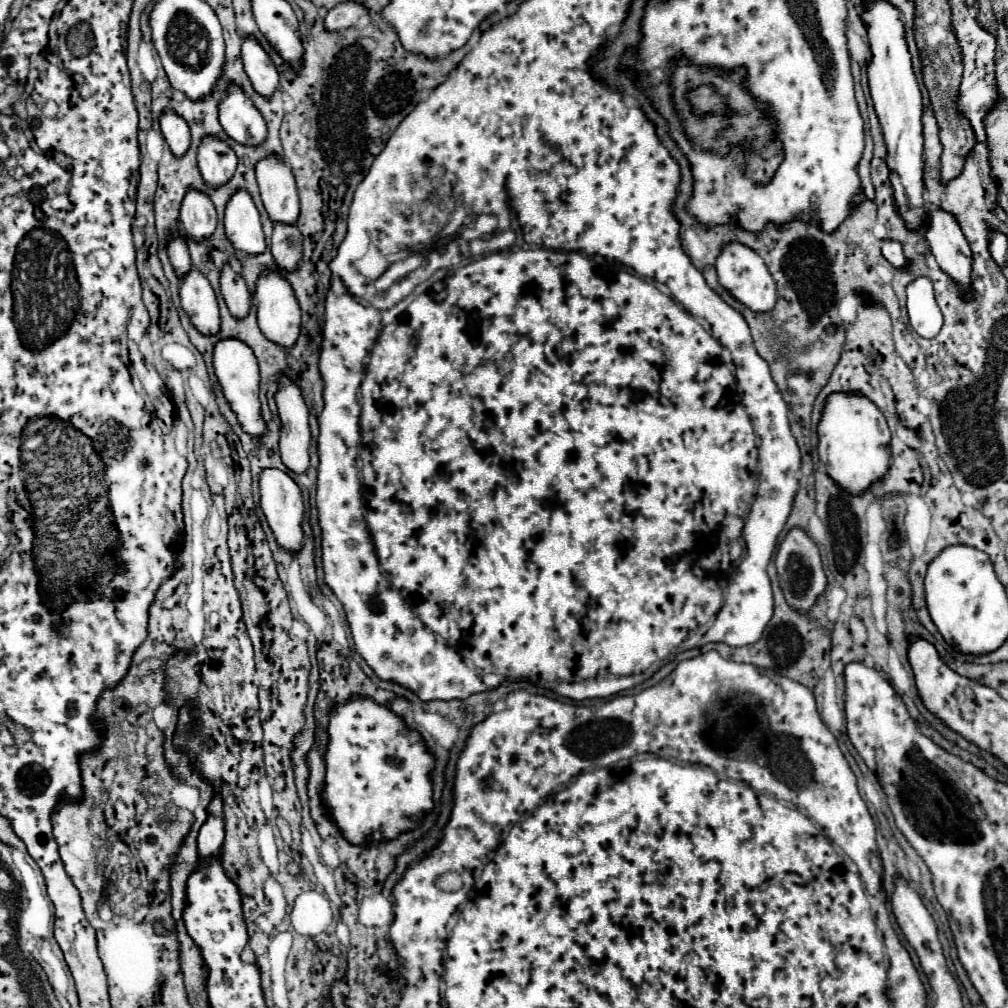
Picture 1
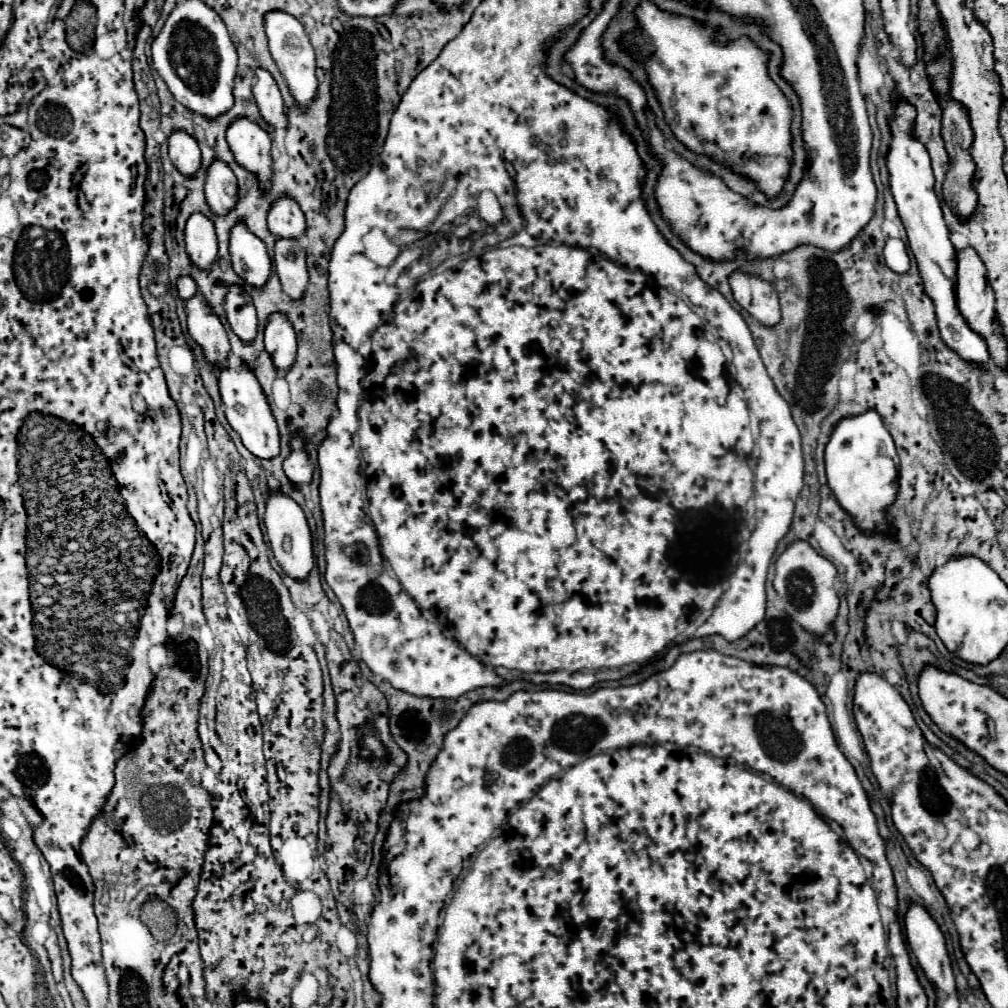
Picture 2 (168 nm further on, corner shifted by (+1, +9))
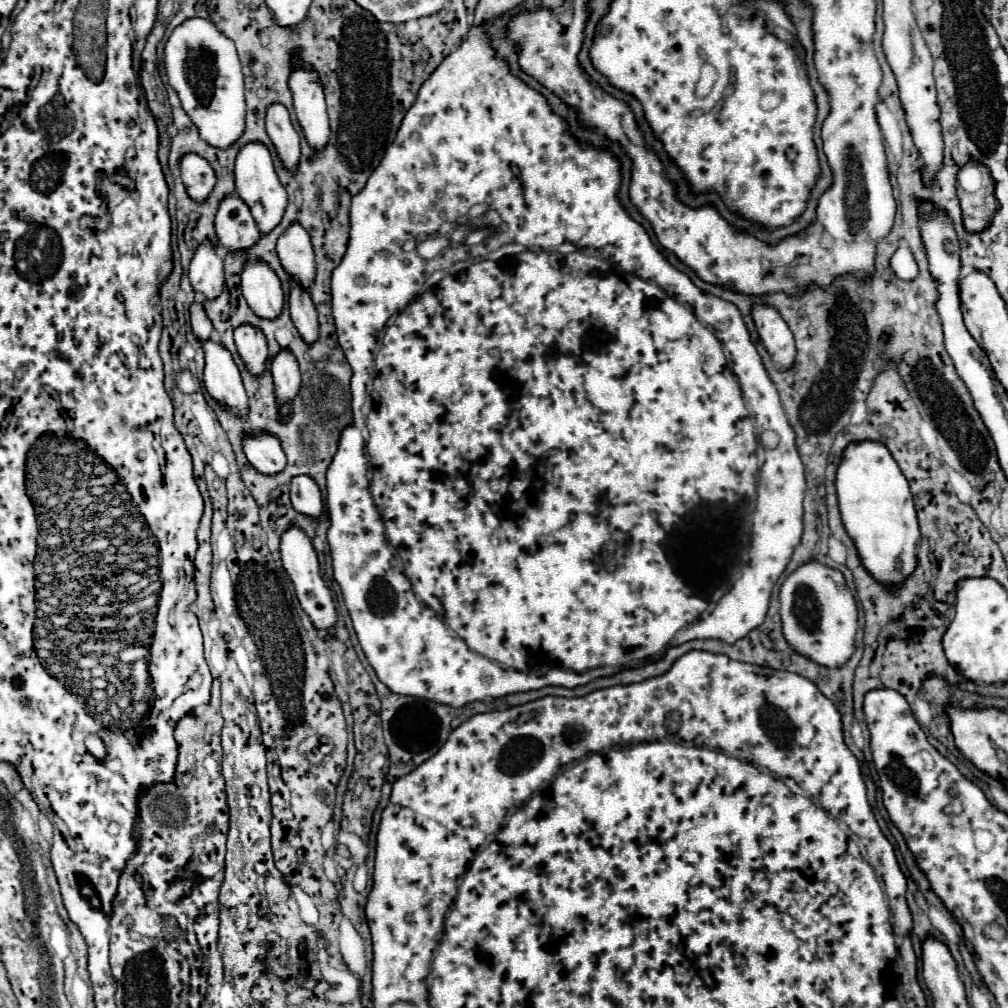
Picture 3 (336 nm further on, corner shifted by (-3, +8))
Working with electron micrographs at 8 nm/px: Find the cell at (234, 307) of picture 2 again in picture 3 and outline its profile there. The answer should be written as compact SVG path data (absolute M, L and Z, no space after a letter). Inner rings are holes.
M239 326L239 330L235 330L235 344L247 370L253 376L261 376L269 358L267 340L263 338L263 334L259 334L259 330L255 330L253 326Z

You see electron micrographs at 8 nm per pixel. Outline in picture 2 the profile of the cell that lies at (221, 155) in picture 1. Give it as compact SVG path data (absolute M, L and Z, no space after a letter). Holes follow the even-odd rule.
M215 159L207 167L205 197L207 197L209 207L215 213L227 213L237 203L237 179L235 179L235 173L221 159Z

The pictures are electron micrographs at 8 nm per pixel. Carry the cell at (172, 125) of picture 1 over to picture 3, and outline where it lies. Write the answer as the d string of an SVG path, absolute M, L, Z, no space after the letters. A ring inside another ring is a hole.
M185 154L181 162L181 180L187 188L187 194L195 202L207 200L211 194L217 178L215 172L211 170L209 162L205 158L199 158L197 154Z

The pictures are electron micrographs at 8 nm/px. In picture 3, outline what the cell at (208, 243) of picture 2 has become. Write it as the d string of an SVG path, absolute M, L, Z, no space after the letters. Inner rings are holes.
M205 242L197 248L191 266L189 266L189 282L195 292L203 294L205 300L215 300L223 286L223 258L211 242Z

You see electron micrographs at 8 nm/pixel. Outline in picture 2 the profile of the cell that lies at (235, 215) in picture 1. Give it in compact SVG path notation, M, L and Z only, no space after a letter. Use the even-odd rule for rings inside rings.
M243 219L231 227L231 259L235 273L253 287L261 287L271 273L271 259L265 243L249 231Z

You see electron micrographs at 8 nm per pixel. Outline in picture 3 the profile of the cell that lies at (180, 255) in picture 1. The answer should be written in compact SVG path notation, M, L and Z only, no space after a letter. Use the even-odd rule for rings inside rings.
M195 302L191 304L191 326L193 326L193 334L199 342L207 342L213 338L213 326L211 320L207 318L207 314L203 314L203 304Z

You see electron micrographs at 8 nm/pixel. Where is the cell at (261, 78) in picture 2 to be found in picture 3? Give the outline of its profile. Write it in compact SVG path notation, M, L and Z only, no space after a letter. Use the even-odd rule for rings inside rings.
M273 104L267 108L267 134L281 158L285 170L295 172L301 158L299 134L295 132L289 112L283 104Z

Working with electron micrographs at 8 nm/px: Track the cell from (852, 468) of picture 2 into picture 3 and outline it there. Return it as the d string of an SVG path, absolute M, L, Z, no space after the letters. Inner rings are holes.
M853 442L843 454L835 486L843 526L865 570L883 586L903 584L917 568L917 542L921 532L909 482L889 450L881 442Z

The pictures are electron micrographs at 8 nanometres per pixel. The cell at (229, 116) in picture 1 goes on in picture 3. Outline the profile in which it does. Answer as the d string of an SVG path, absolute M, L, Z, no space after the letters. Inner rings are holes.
M247 144L241 148L237 160L235 160L235 184L237 184L237 196L249 206L255 224L259 228L261 234L269 234L283 218L285 208L287 208L287 192L281 186L275 168L273 168L273 160L271 154L267 150L267 146L263 144Z

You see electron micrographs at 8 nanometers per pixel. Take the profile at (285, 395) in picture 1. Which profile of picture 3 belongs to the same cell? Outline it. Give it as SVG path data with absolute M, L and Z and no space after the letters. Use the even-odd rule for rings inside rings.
M295 476L291 480L291 504L299 514L319 518L323 514L323 500L319 486L307 476Z

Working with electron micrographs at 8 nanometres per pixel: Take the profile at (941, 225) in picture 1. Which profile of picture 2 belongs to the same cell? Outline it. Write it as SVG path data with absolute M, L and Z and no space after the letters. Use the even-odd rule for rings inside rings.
M973 247L957 249L955 261L957 261L957 305L959 305L959 311L965 317L965 321L969 323L969 327L985 337L991 359L999 367L1005 367L1007 365L1007 345L1005 345L1005 337L1001 335L1001 327L995 323L995 297L993 297L993 289L985 275L985 265Z

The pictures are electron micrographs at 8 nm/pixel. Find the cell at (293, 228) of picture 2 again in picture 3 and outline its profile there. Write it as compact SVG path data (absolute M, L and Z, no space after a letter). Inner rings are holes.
M299 224L289 226L289 230L279 238L277 256L289 278L297 280L303 290L309 290L315 280L315 260L311 238Z

